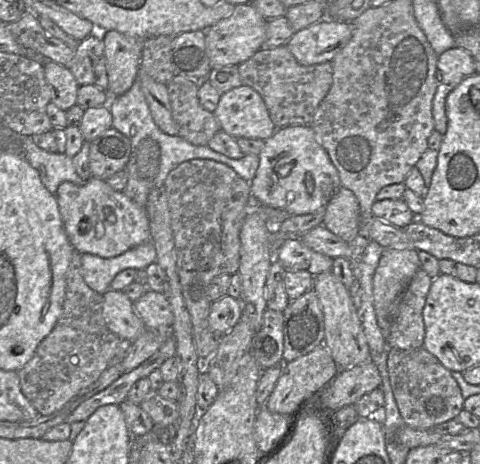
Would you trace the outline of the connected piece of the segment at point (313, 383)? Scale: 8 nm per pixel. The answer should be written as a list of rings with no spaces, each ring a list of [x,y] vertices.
[[[324,344],[318,346],[310,353],[284,364],[281,375],[265,406],[270,412],[289,414],[296,407],[310,403],[315,395],[335,378],[339,371],[340,368],[334,362]]]

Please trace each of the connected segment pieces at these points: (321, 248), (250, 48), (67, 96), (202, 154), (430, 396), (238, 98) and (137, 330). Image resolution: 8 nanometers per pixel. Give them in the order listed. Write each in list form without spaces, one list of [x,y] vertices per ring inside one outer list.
[[[323,225],[310,229],[300,239],[308,248],[333,259],[336,257],[358,259],[363,254],[365,245],[371,241],[358,234],[354,242],[347,243]]]
[[[252,4],[235,5],[230,17],[224,18],[205,31],[206,53],[212,68],[238,66],[259,51],[266,39],[267,20]]]
[[[51,60],[43,66],[50,89],[50,101],[59,109],[67,111],[76,104],[80,85],[68,67]]]
[[[138,77],[127,92],[120,96],[111,97],[108,107],[113,119],[112,128],[129,138],[131,143],[129,161],[123,169],[128,174],[128,181],[121,192],[140,206],[145,207],[148,195],[153,188],[164,186],[165,179],[170,171],[182,162],[191,159],[210,159],[223,163],[248,182],[251,182],[255,177],[259,165],[257,155],[245,154],[239,159],[232,159],[215,152],[208,146],[196,146],[178,135],[173,136],[164,133],[152,118]]]
[[[389,348],[387,369],[397,407],[406,425],[416,429],[433,429],[456,418],[464,409],[461,389],[451,371],[441,363],[418,362],[408,352]]]
[[[246,85],[223,93],[213,114],[219,122],[221,130],[234,138],[266,140],[277,130],[261,96]]]
[[[109,288],[103,294],[102,315],[108,331],[121,339],[133,342],[147,329],[123,291]]]

